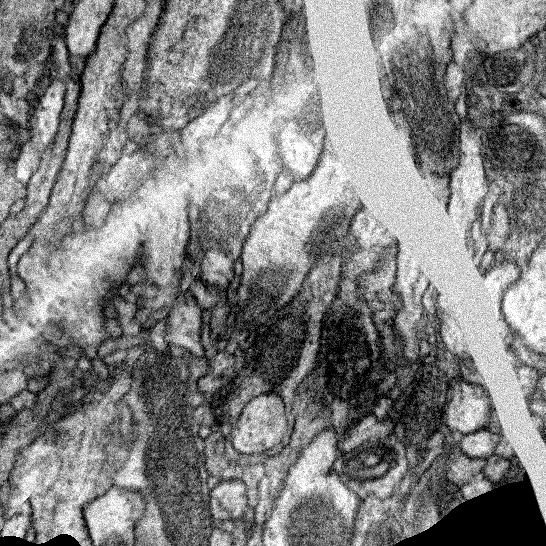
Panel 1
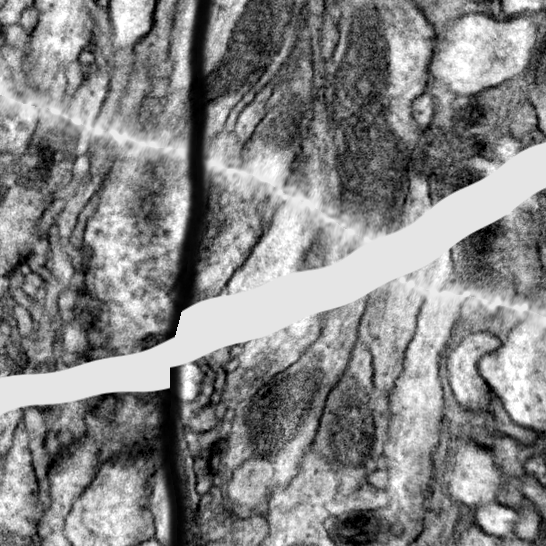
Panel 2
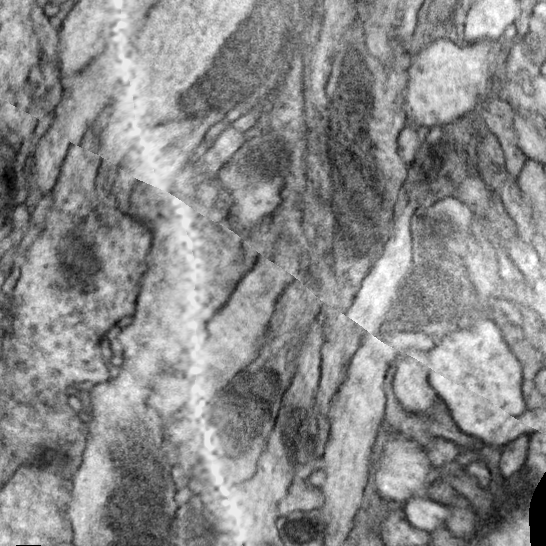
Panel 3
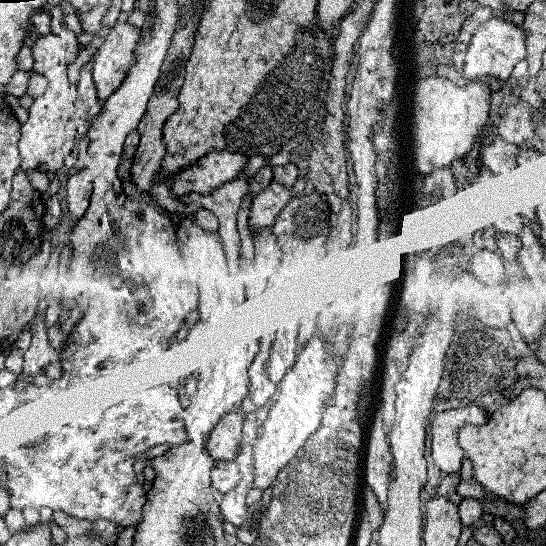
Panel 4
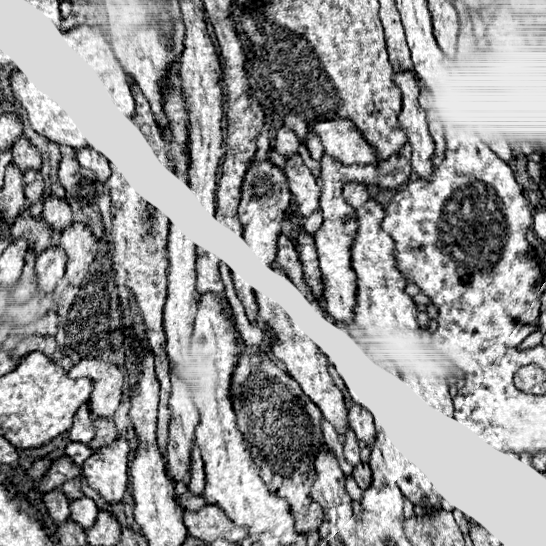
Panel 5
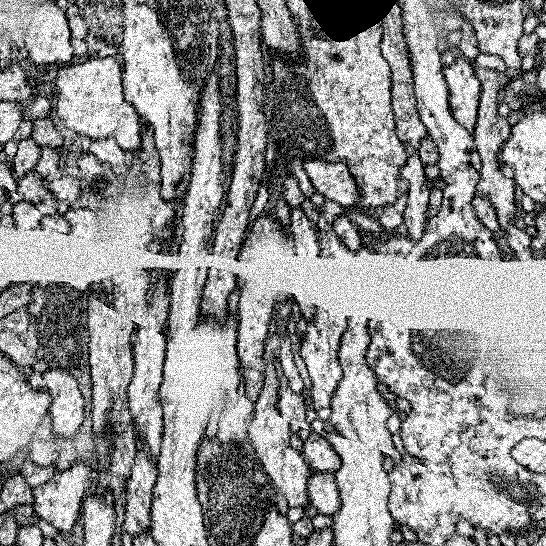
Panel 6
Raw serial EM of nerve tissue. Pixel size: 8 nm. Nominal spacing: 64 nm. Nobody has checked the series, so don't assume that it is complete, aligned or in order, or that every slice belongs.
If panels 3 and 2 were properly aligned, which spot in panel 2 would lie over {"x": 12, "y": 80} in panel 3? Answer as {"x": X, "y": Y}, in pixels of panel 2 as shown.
{"x": 60, "y": 62}

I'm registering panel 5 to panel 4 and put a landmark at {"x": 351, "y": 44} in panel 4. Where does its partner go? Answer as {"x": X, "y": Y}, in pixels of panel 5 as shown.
{"x": 208, "y": 4}

